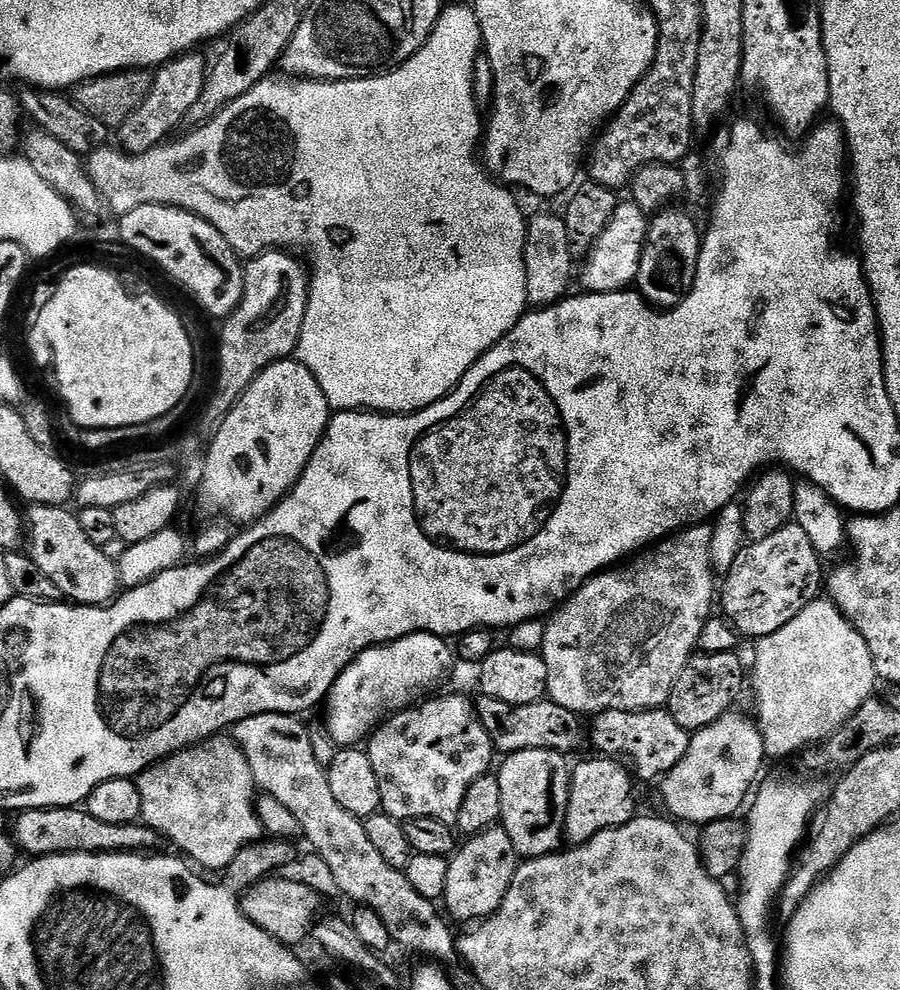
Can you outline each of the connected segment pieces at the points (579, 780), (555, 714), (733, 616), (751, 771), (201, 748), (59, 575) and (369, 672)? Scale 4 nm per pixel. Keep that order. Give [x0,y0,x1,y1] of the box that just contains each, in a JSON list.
[[564,758,638,845],[474,694,586,754],[723,522,826,641],[658,712,766,826],[135,734,262,870],[26,505,121,606],[326,632,454,746]]

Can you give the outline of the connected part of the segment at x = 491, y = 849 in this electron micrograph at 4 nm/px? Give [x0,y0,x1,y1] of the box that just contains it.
[442,826,517,926]

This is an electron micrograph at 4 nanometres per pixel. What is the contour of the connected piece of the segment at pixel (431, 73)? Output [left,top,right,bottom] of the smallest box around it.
[86,3,529,414]

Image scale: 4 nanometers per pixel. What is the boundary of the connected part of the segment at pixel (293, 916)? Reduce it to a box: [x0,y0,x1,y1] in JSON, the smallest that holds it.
[240,874,322,946]

